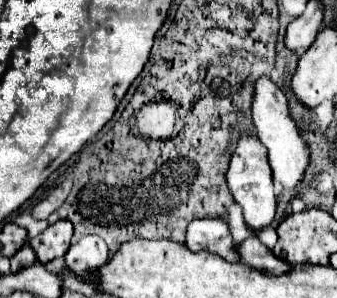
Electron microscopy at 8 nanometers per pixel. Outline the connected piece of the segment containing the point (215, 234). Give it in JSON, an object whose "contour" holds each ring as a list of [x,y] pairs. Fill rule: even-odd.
{"contour":[[[194,219],[188,229],[186,229],[186,245],[192,249],[192,251],[210,251],[230,263],[236,263],[238,261],[238,255],[234,251],[234,241],[232,241],[232,235],[230,235],[230,229],[228,225],[222,221],[222,219]]]}

